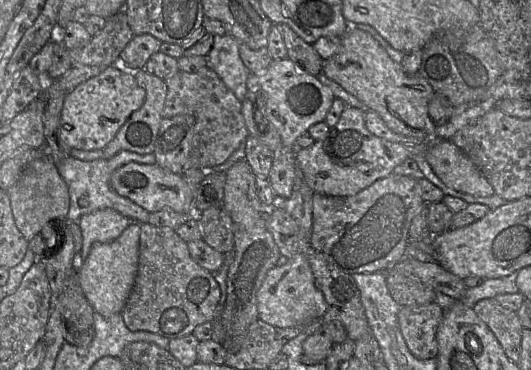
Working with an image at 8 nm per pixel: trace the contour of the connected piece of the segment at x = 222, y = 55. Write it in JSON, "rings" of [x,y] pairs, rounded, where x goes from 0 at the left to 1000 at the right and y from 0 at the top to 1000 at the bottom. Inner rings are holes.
{"rings":[[[433,92],[403,95],[403,116],[390,159],[392,181],[407,195],[426,235],[456,278],[467,262],[465,214],[471,192],[452,154],[452,119],[454,114]]]}

